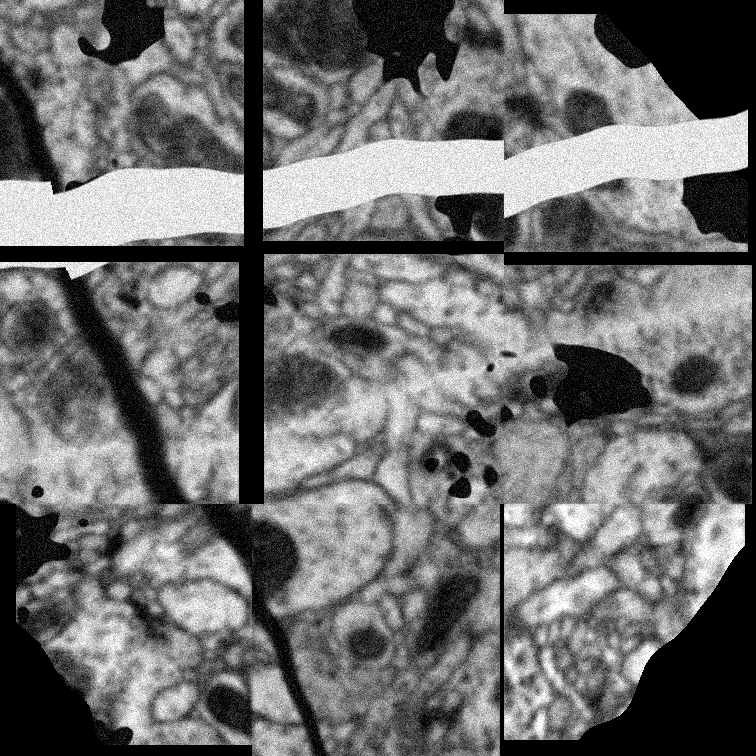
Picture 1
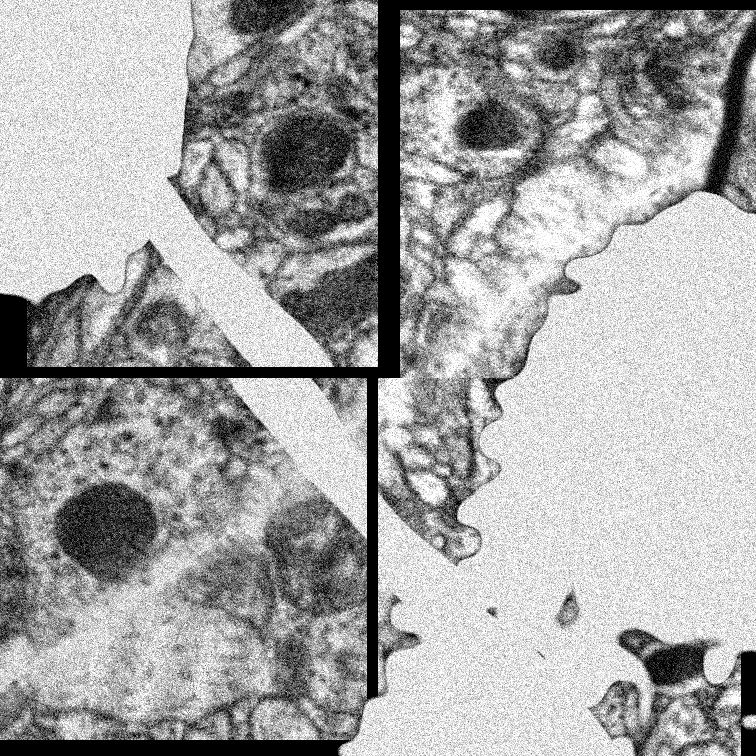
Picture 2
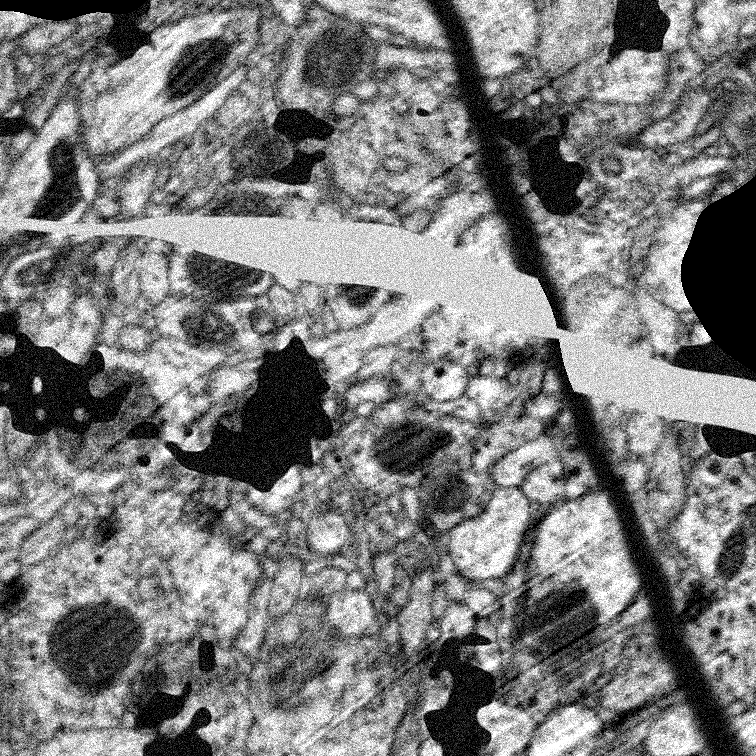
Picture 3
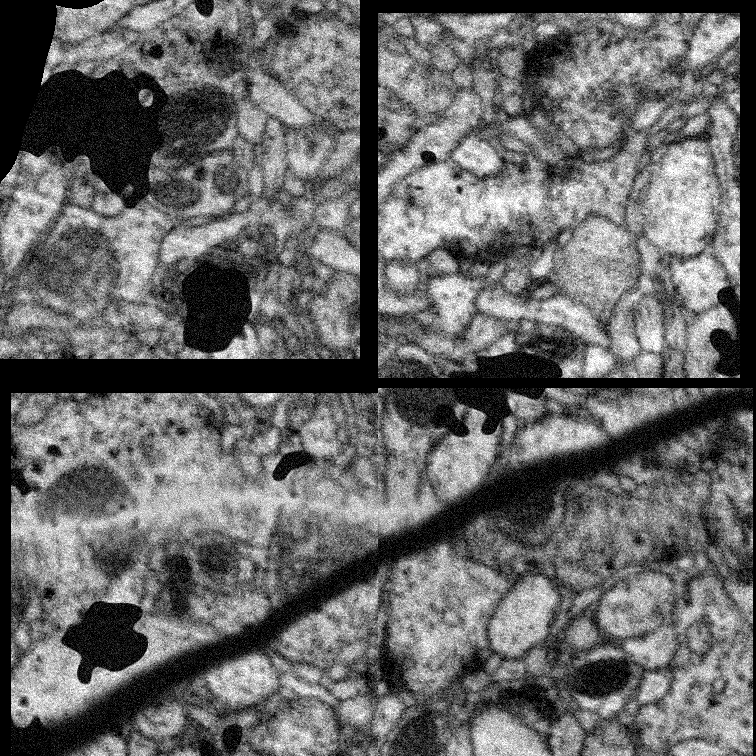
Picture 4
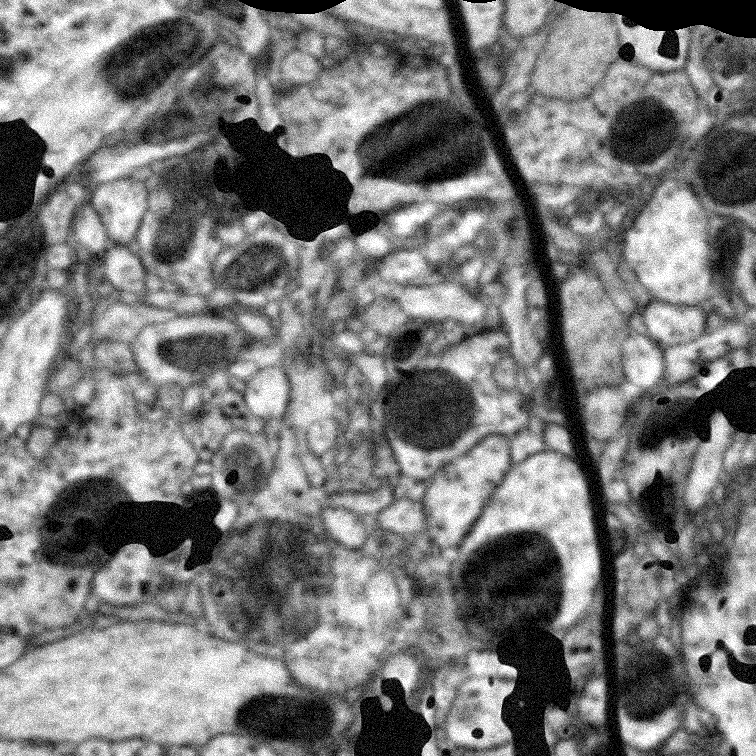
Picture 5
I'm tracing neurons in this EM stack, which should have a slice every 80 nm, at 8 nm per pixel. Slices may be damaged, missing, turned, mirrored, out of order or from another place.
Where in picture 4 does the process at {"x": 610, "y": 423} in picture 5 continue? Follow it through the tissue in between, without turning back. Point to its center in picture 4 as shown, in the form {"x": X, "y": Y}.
{"x": 623, "y": 345}

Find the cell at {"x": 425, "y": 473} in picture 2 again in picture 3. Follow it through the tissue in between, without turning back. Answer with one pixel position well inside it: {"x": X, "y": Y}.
{"x": 349, "y": 613}

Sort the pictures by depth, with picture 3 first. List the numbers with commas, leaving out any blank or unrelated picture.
3, 4, 2, 1, 5

